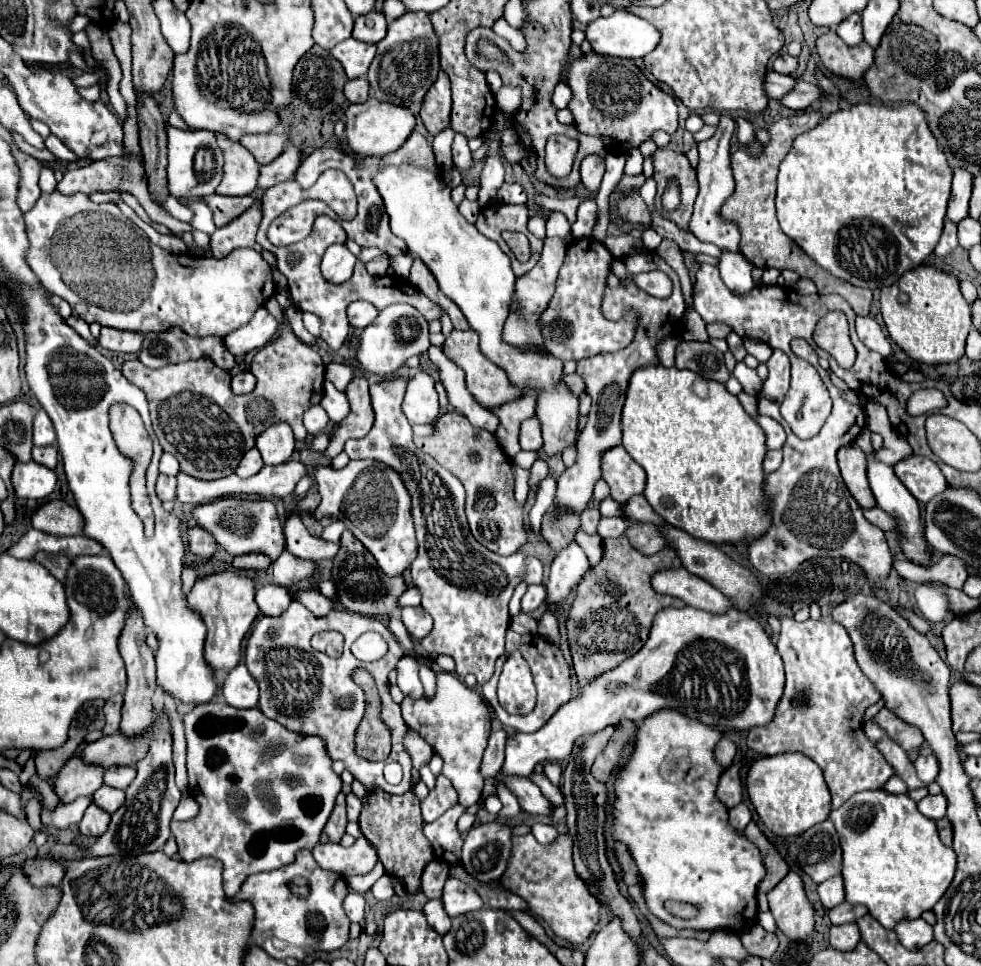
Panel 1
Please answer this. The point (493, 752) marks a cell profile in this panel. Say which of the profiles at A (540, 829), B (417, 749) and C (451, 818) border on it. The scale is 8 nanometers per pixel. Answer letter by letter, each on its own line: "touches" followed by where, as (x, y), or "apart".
A: apart
B: apart
C: apart

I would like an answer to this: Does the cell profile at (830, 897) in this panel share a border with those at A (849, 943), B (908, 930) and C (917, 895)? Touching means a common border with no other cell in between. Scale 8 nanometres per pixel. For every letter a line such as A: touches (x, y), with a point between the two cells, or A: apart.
A: apart
B: apart
C: touches (843, 887)

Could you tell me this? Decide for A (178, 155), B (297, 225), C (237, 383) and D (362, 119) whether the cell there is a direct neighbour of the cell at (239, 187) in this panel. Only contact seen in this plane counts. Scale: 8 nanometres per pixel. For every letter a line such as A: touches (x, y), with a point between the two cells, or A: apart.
A: touches (222, 159)
B: apart
C: apart
D: apart

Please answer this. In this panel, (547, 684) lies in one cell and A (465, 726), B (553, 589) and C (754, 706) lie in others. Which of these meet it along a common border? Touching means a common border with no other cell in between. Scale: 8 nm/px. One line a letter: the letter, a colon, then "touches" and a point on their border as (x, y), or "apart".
A: touches (481, 695)
B: apart
C: touches (546, 722)

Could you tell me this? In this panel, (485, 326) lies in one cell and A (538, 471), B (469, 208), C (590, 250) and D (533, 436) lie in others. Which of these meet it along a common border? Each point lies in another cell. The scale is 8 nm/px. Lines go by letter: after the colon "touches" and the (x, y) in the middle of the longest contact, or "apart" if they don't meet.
A: touches (535, 461)
B: touches (462, 216)
C: touches (553, 355)
D: touches (541, 436)

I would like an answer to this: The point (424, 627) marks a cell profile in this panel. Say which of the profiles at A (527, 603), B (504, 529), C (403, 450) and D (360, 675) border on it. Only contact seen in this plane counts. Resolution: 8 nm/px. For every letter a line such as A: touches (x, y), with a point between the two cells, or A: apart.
A: apart
B: apart
C: touches (430, 617)
D: apart

